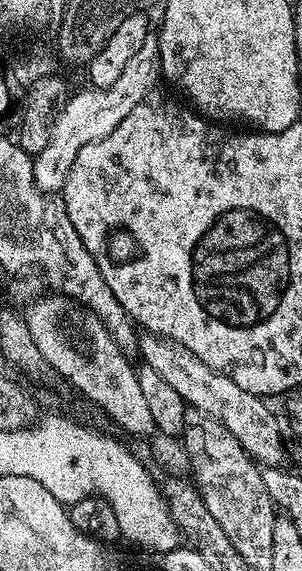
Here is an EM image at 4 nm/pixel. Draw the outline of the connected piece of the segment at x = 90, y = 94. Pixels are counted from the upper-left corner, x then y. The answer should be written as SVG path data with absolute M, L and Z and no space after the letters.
M145 46L125 62L117 82L108 88L84 87L84 92L68 95L67 104L57 114L53 122L53 134L49 134L49 146L41 150L35 157L33 174L37 186L42 192L48 194L62 193L65 186L65 178L69 178L69 170L76 160L78 152L84 146L89 146L117 130L133 106L137 106L151 92L156 91L161 80L161 69L158 55L150 52L150 47Z

